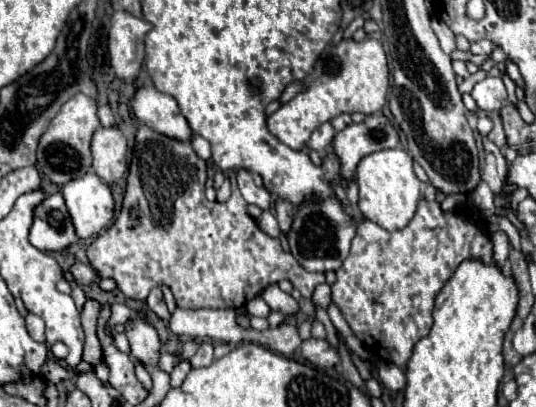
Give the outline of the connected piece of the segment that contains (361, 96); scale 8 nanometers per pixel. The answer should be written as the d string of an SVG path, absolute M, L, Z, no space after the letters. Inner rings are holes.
M344 38L338 44L328 44L326 50L320 54L318 62L314 64L312 72L304 78L302 90L284 106L280 106L270 118L268 118L268 130L286 146L290 146L292 150L304 150L310 134L324 122L330 122L332 118L336 118L338 114L354 114L354 112L362 112L366 116L380 112L384 102L386 102L386 94L388 94L388 62L386 62L386 54L384 48L378 40L372 38L364 38L360 42L352 40L352 38Z

